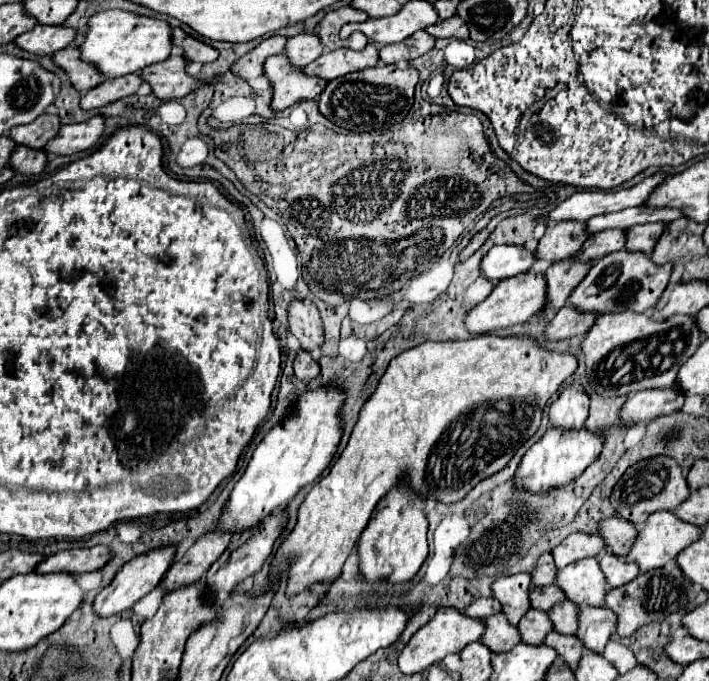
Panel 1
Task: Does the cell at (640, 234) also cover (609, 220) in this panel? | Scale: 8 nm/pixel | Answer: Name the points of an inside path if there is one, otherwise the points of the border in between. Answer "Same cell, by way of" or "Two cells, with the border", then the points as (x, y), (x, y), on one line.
Two cells, with the border (626, 231), (629, 230), (631, 227), (634, 227), (635, 225), (656, 222), (664, 223)

